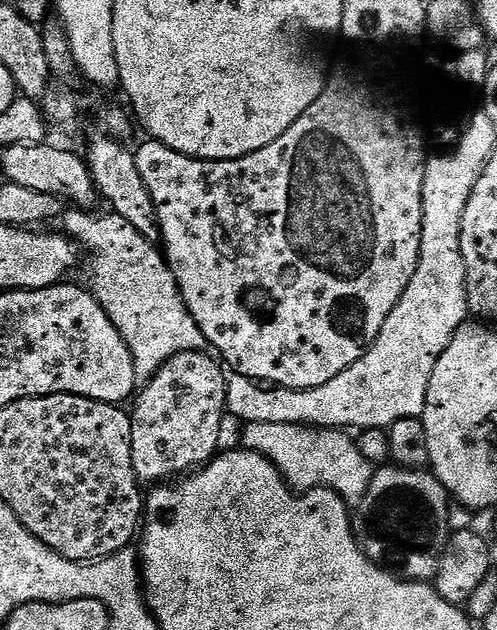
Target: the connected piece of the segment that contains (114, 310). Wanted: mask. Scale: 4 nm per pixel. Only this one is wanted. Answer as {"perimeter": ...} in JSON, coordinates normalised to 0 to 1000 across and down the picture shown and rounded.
{"perimeter":[[[159,330],[131,333],[121,354],[127,368],[159,390],[167,389],[185,402],[185,446],[179,452],[185,468],[211,490],[215,502],[227,510],[231,521],[254,541],[256,552],[270,571],[270,592],[276,610],[288,611],[306,602],[310,592],[358,559],[410,557],[416,552],[412,532],[398,522],[388,500],[372,487],[362,470],[354,443],[338,424],[328,400],[302,381],[280,370],[270,357],[249,344],[223,335],[191,344],[191,337]]]}

